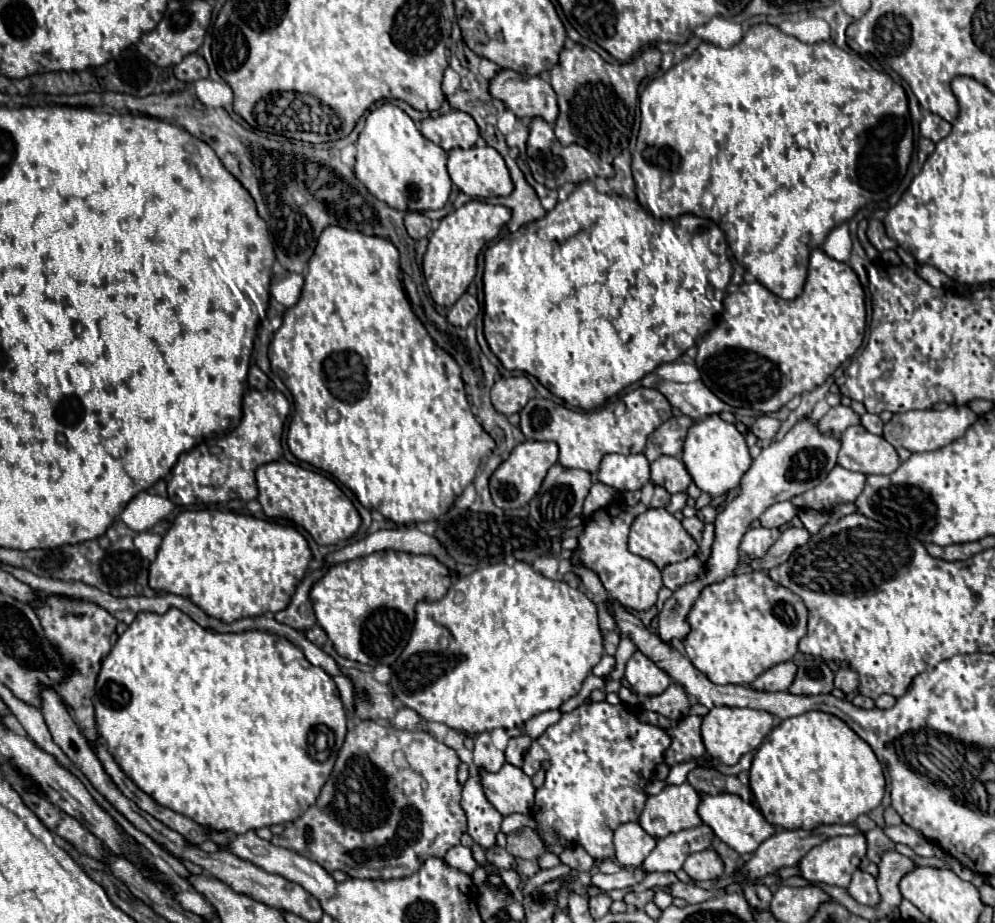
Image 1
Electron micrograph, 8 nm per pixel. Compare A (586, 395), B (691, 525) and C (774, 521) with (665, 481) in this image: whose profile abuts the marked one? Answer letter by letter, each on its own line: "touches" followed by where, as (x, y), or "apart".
A: apart
B: apart
C: apart

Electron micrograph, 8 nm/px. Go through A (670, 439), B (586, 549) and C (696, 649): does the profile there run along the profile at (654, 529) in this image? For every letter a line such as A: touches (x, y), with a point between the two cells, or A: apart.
A: apart
B: touches (636, 553)
C: apart

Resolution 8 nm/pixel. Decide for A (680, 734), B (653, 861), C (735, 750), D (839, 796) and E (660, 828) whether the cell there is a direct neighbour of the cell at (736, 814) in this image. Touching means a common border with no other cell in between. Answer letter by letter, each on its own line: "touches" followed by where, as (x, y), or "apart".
A: apart
B: touches (710, 827)
C: apart
D: touches (765, 818)
E: touches (697, 810)

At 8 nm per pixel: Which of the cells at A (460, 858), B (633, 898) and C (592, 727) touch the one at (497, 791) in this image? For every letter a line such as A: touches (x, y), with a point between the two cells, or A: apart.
A: apart
B: apart
C: touches (534, 801)

